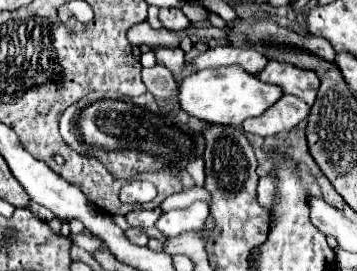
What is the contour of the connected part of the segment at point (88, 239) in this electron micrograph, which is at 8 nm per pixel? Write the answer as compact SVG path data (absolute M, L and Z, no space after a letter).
M83 230L81 234L77 234L77 236L69 236L69 238L71 238L71 242L75 242L77 246L85 248L89 254L99 252L99 250L101 250L101 246L103 246L103 248L107 248L107 246L99 240L99 236L95 236L95 234L93 234L93 232L89 232L89 230Z

